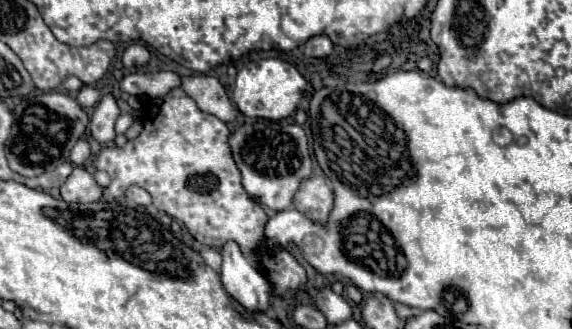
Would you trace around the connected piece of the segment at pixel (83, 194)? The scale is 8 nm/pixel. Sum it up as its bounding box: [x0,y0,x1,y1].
[61,166,101,202]

